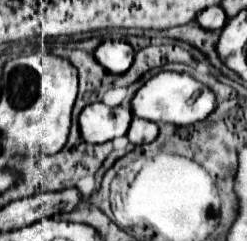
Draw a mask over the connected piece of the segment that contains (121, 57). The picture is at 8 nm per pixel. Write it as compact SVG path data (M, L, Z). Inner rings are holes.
M107 40L95 50L95 58L109 72L123 74L131 68L131 62L135 58L135 50L131 48L131 44L127 44L123 40Z

